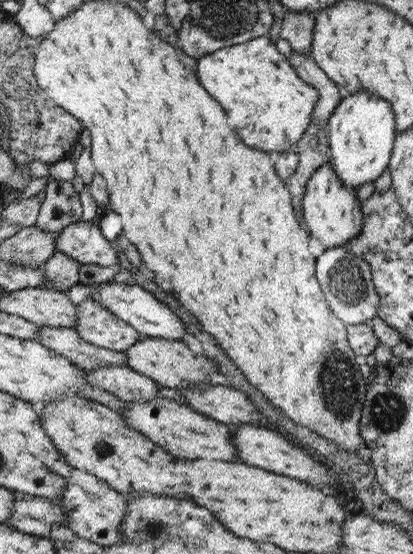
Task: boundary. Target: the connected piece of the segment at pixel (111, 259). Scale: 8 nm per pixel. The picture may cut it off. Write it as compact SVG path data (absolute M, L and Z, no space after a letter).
M78 220L72 224L66 225L62 230L59 230L54 237L54 252L60 252L60 254L66 254L70 256L72 260L76 260L81 264L97 264L100 266L112 266L117 263L118 249L114 246L114 243L108 242L95 222Z

